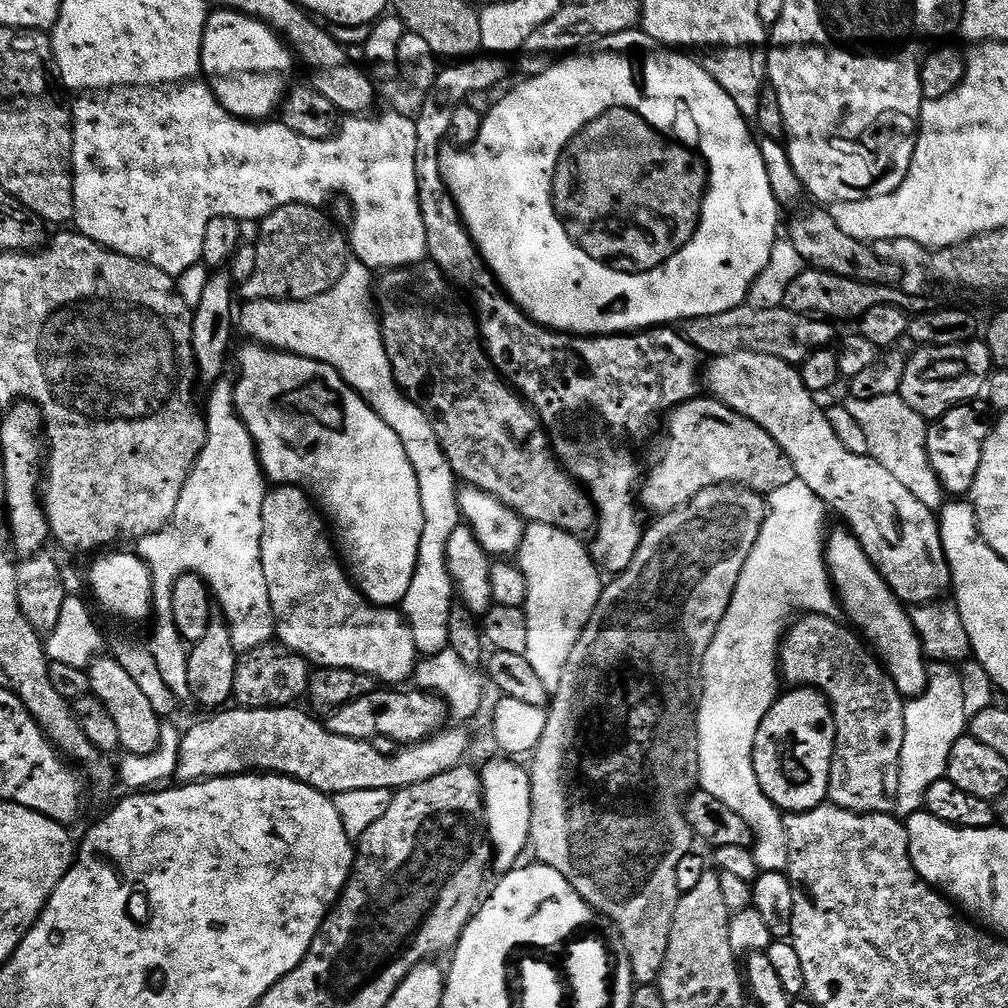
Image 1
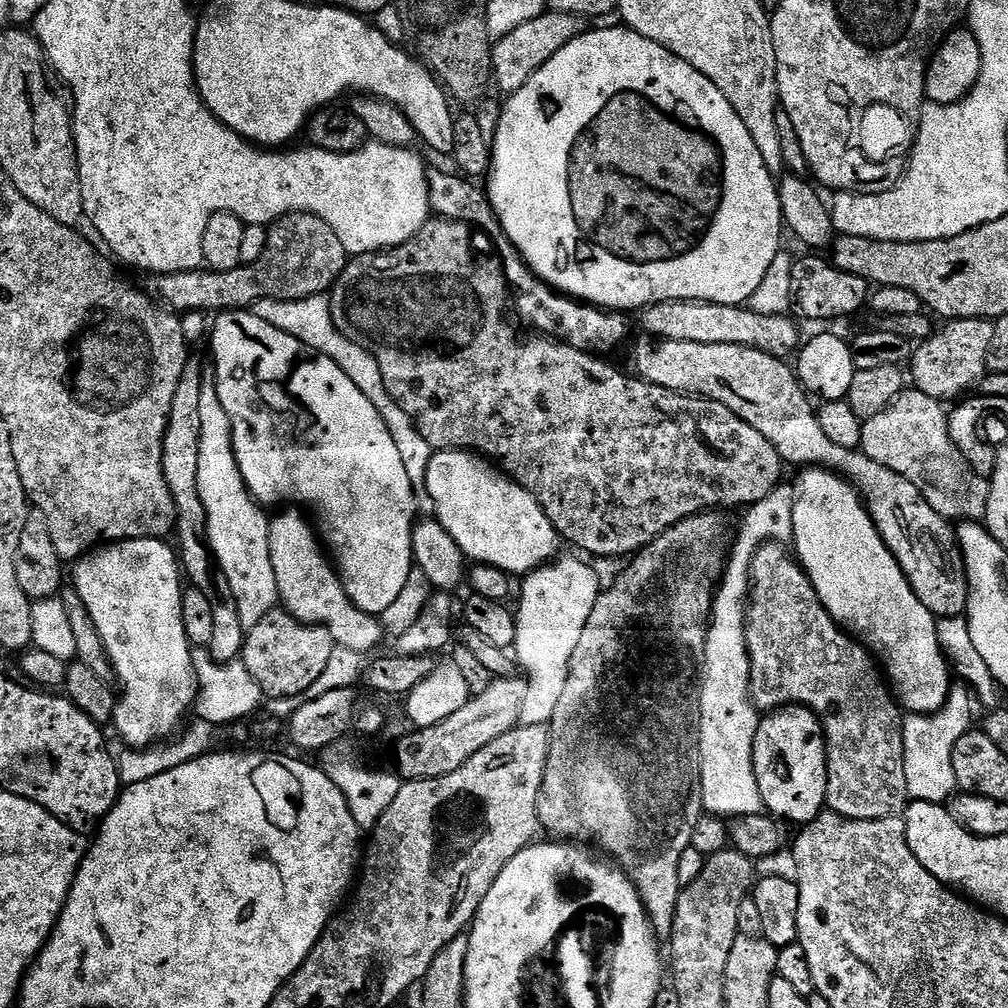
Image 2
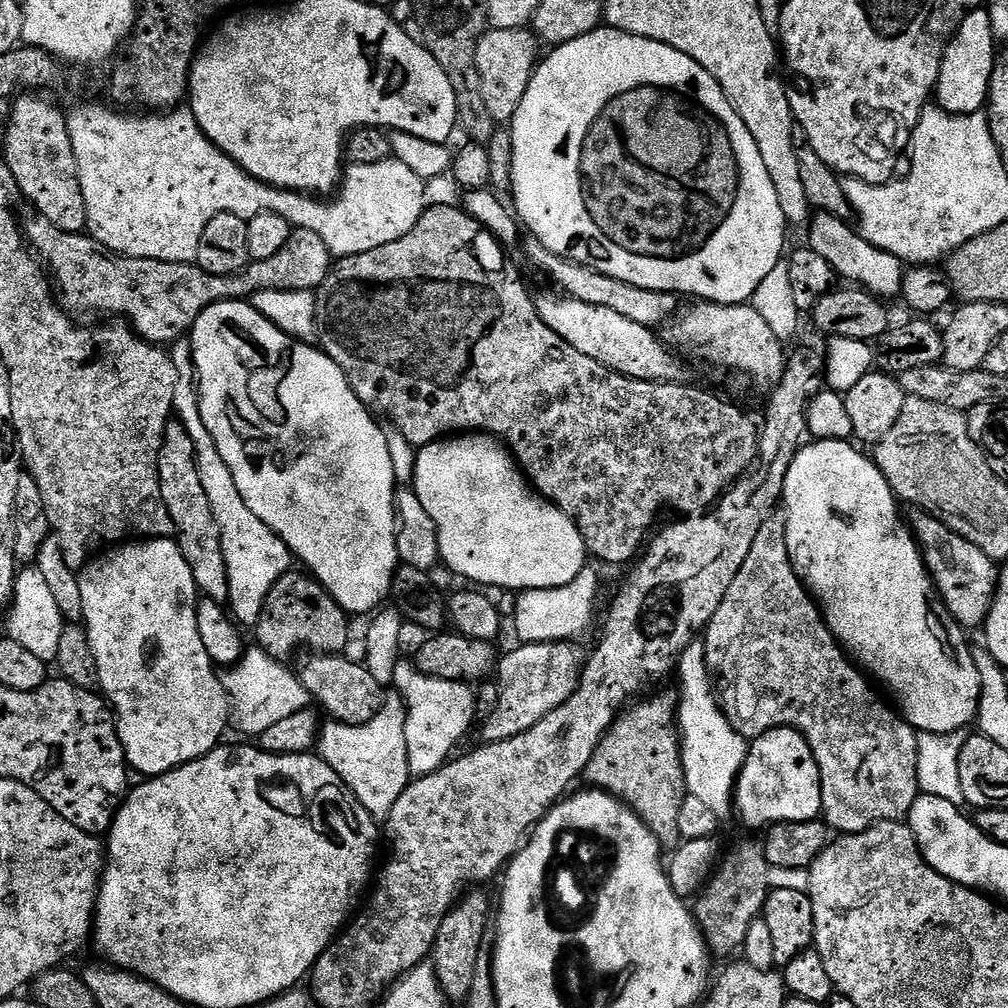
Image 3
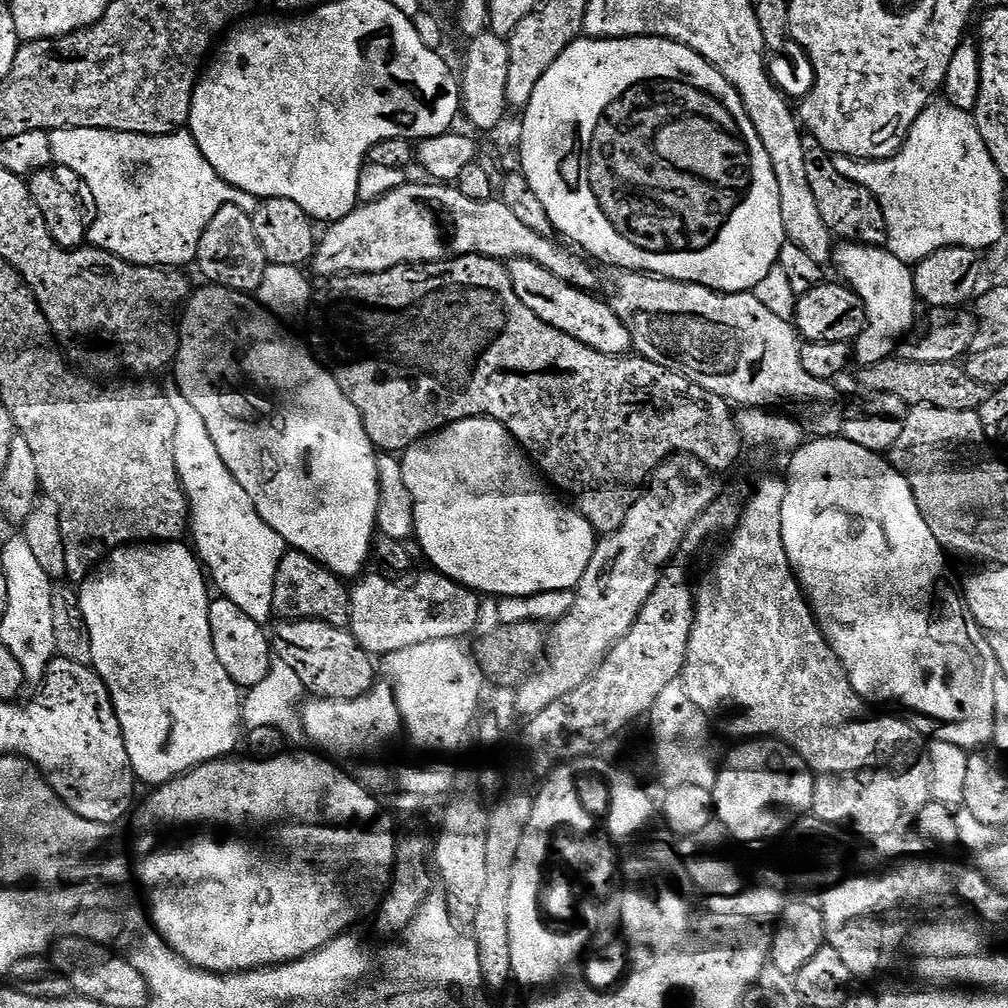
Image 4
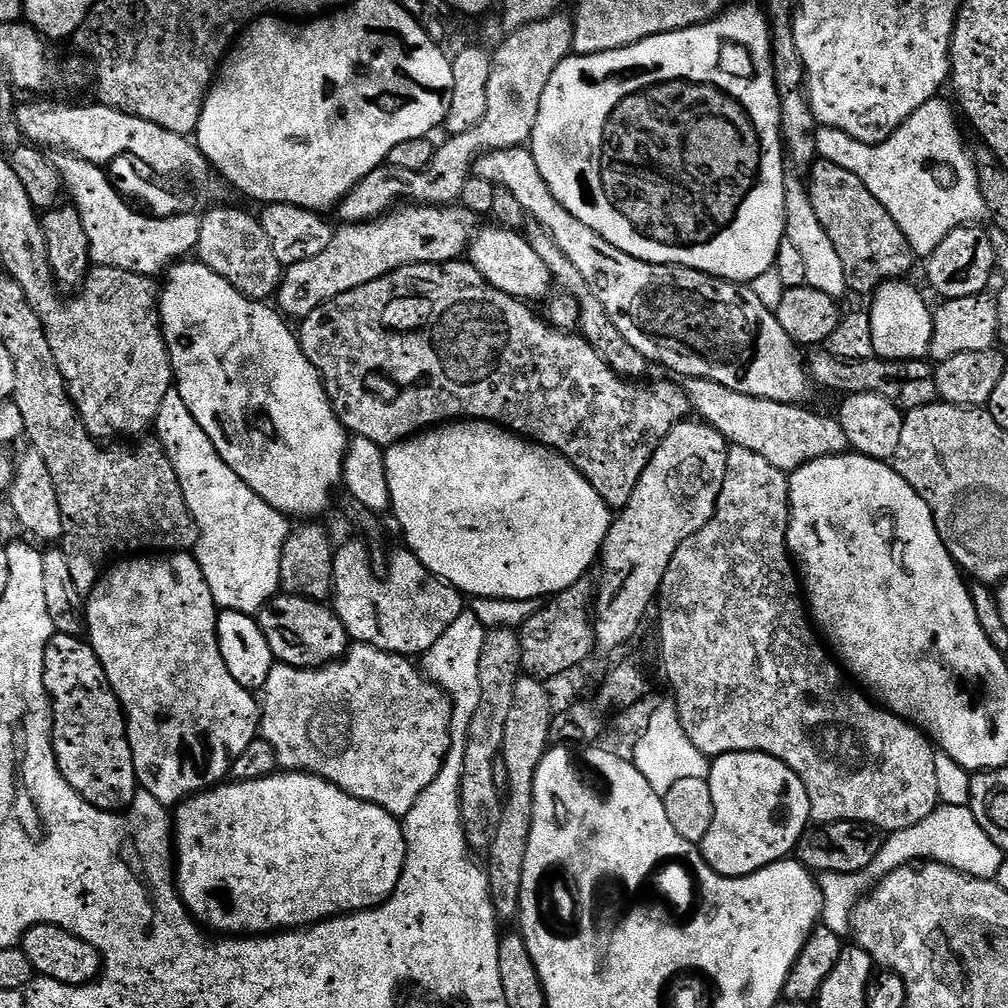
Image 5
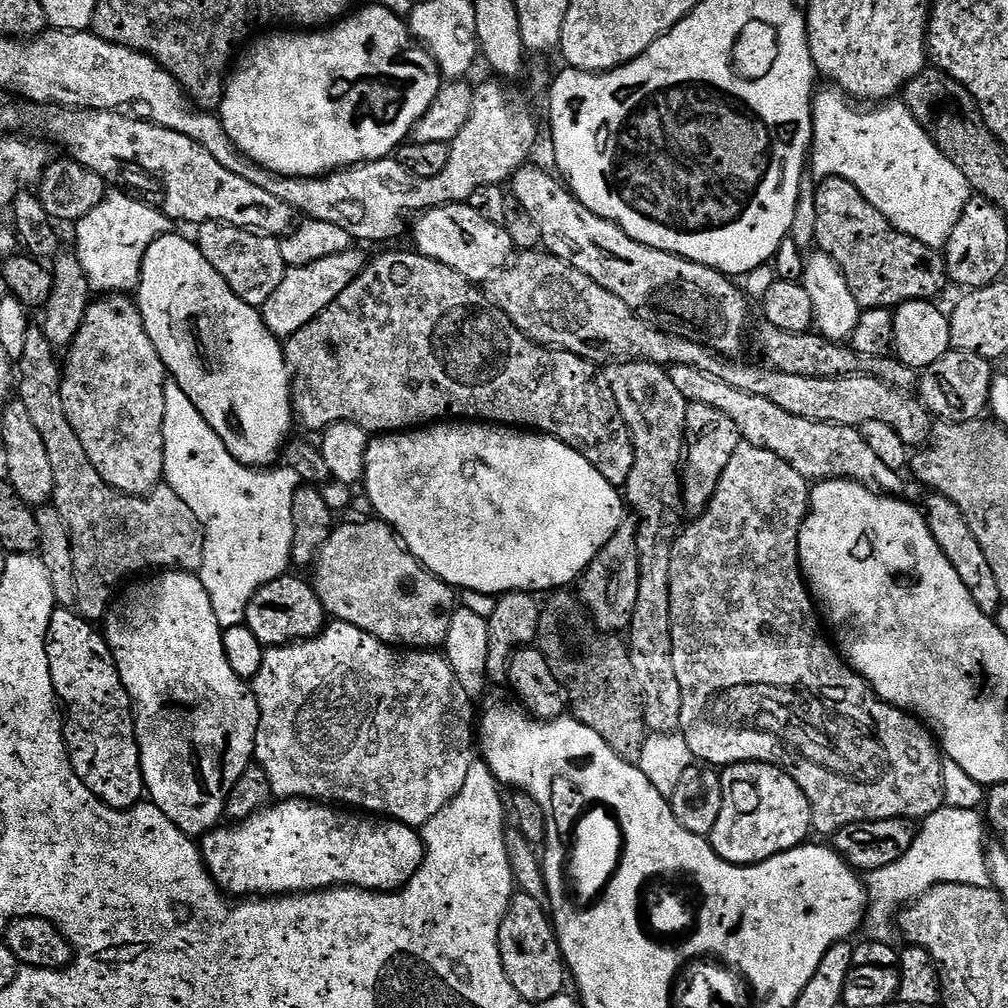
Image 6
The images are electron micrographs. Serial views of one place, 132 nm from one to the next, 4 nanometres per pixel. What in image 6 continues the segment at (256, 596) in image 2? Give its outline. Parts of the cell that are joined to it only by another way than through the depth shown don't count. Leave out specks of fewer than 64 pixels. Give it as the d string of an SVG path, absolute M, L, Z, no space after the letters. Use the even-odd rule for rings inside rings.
M170 382L166 385L163 483L172 488L190 510L194 510L204 531L204 553L198 575L202 586L206 586L206 594L210 594L210 606L214 606L220 627L226 629L244 624L247 607L259 588L285 575L292 564L294 498L302 487L298 474L283 466L261 470L238 462L234 454L226 450L222 438L214 434L210 422L198 414L198 406L182 394L182 386Z

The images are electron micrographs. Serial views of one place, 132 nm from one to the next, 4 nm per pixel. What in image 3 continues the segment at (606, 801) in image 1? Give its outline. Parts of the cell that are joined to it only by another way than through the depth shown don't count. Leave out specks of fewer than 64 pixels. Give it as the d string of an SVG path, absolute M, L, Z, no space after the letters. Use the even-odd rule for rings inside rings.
M675 691L660 692L649 700L644 699L637 699L631 706L625 707L608 733L601 738L588 763L586 780L592 783L589 785L593 789L608 792L617 800L623 800L634 814L638 814L638 818L642 818L644 825L656 836L656 841L665 849L672 850L681 843L678 814L688 790L684 777L684 759L680 756L682 745L678 727L678 696Z

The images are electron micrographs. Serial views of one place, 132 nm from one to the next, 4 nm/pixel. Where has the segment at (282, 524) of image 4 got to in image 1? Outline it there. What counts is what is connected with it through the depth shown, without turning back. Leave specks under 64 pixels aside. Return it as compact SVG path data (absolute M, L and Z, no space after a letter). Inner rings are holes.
M248 342L248 345L240 352L240 381L235 381L234 395L236 397L236 412L242 418L246 430L250 432L250 438L256 443L256 453L260 456L260 466L264 470L265 477L276 486L297 485L312 497L334 533L339 555L346 565L346 571L352 583L364 595L364 599L370 601L371 604L377 604L379 608L400 606L406 598L410 582L414 579L414 570L418 562L418 546L420 545L421 518L420 495L418 494L414 466L410 466L406 446L402 446L398 434L394 434L394 430L390 430L390 426L386 426L386 422L382 422L382 418L378 418L375 410L329 364L314 362L310 358L302 358L289 352L273 350L271 347L255 342Z

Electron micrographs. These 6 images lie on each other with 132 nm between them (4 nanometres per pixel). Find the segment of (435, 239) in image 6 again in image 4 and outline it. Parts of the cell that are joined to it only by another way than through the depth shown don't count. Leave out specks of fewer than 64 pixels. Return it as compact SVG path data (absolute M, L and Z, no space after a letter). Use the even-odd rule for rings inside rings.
M513 260L507 265L510 282L514 286L514 294L522 298L522 302L542 322L554 326L554 330L562 330L562 334L570 334L570 338L578 338L590 350L598 350L607 356L627 356L633 351L630 330L622 326L618 314L612 309L611 303L595 300L597 297L590 292L583 292L562 278L554 278L550 270L538 266L538 262L529 260Z

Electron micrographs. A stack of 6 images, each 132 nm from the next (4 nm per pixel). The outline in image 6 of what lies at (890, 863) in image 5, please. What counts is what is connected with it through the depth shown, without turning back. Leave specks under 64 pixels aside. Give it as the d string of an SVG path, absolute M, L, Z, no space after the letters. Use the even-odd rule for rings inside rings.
M943 807L924 817L915 829L910 849L902 858L898 858L898 861L892 862L890 866L873 869L865 875L868 907L865 908L865 920L862 925L863 937L867 941L892 944L895 941L892 928L894 932L894 919L900 906L924 896L934 885L991 887L984 832L986 833L985 817L974 809Z

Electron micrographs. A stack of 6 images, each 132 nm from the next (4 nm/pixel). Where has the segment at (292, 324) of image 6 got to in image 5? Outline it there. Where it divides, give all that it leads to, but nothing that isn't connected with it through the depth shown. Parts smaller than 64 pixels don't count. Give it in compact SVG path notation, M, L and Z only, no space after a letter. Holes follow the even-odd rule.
M411 202L397 206L374 220L367 220L361 224L344 224L333 231L330 246L326 246L322 254L314 254L314 258L306 258L306 262L290 264L283 269L280 286L274 297L275 303L285 317L306 317L314 310L318 310L318 306L338 298L338 294L346 294L346 290L366 286L366 282L374 282L374 278L382 278L398 270L403 264L445 264L451 260L461 259L467 253L469 243L477 231L478 218L462 206Z

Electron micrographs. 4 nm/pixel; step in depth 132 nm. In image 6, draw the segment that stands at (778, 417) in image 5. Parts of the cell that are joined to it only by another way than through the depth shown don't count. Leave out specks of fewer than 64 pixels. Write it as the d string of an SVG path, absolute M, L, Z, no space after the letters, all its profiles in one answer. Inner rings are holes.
M674 364L667 372L670 382L674 382L675 388L689 404L705 404L714 406L714 410L722 410L722 414L726 414L726 418L738 426L743 443L762 446L762 450L778 454L782 462L794 466L794 470L798 470L805 480L853 480L885 496L899 497L903 493L900 491L904 488L905 477L874 458L874 450L866 446L859 428L794 418L794 414L786 414L786 410L774 406L774 402L766 402L766 398L754 398L754 394L742 394L742 390L734 390L734 386L726 386L726 382L718 382L718 378L710 378L710 374L694 370L694 366Z

